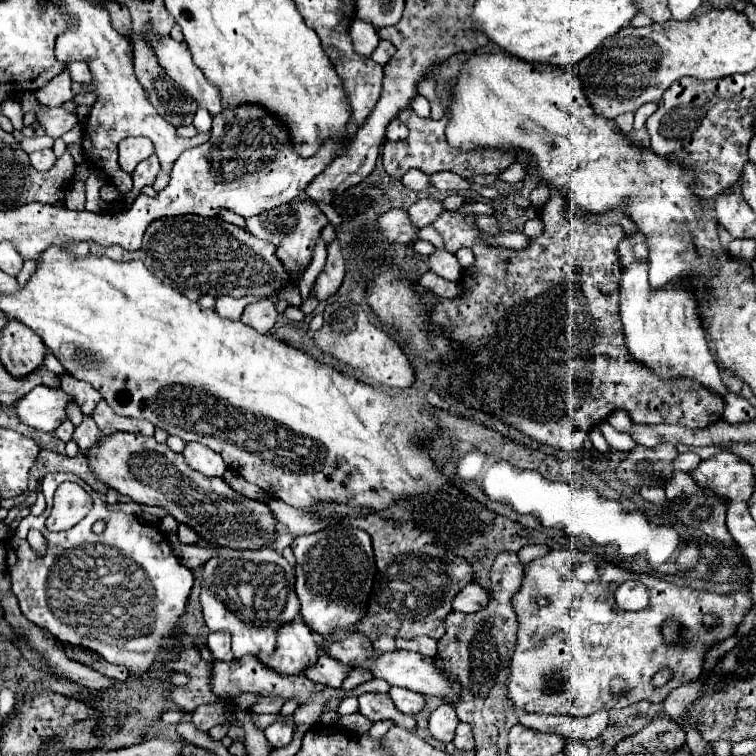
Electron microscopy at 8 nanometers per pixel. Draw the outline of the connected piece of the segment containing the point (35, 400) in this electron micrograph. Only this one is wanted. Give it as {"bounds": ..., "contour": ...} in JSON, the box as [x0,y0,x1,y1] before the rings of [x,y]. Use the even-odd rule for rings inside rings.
{"bounds":[16,386,76,432],"contour":[[[36,386],[26,398],[16,402],[16,412],[24,424],[42,432],[52,432],[68,418],[66,406],[74,402],[76,400],[62,388]]]}

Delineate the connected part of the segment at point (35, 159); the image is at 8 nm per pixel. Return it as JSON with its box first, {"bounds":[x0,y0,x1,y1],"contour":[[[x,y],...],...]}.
{"bounds":[30,148,56,172],"contour":[[[48,148],[48,150],[40,150],[40,152],[32,152],[32,154],[30,154],[30,162],[32,162],[32,166],[34,166],[36,170],[46,172],[46,170],[50,170],[50,168],[54,166],[56,156],[54,156],[54,152]]]}

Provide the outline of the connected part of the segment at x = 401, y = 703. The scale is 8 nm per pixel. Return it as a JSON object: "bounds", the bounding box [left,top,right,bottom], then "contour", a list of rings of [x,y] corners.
{"bounds":[390,686,424,714],"contour":[[[392,686],[390,688],[390,698],[394,700],[396,708],[402,712],[402,714],[418,714],[422,708],[424,708],[424,696],[422,694],[416,694],[412,690],[406,690],[406,688],[396,688]]]}

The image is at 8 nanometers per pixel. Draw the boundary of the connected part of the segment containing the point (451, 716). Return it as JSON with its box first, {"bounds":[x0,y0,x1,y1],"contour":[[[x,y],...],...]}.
{"bounds":[428,704,458,742],"contour":[[[444,704],[440,708],[436,708],[430,716],[430,722],[428,722],[428,730],[430,734],[440,740],[440,742],[450,742],[454,738],[454,730],[458,726],[458,716],[454,712],[454,706],[452,704]]]}

